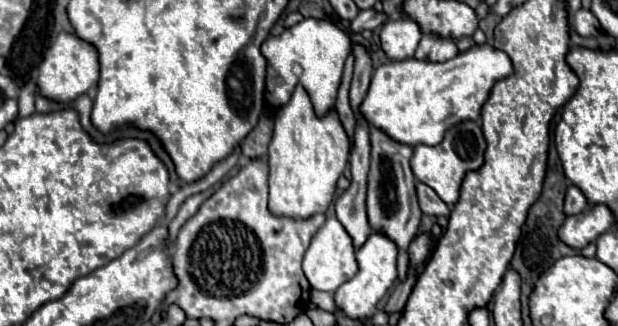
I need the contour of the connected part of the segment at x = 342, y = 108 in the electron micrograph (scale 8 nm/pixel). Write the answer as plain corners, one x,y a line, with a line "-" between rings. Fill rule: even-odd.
353,55
347,59
345,63
345,71
343,71
343,79
341,79
341,87
339,87
339,95
337,95
337,105
335,105
335,111
337,111
337,117
339,121
343,123
343,129
345,133
349,135
349,143
353,147
353,131
355,131
355,115
353,115
353,109
351,109
351,103
349,103
349,85
351,85
351,75
353,75

